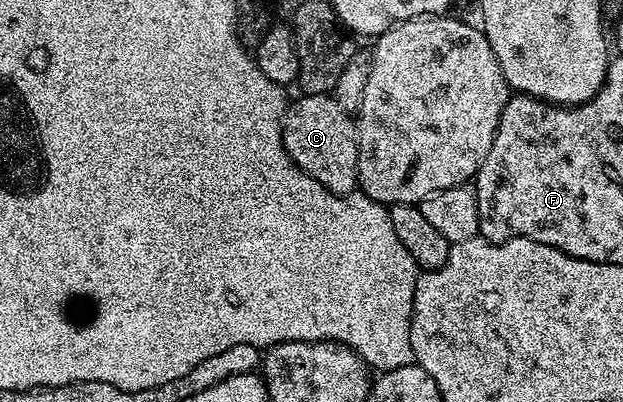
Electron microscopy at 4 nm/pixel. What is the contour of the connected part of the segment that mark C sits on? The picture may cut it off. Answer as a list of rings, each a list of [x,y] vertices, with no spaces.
[[[303,94],[289,104],[282,119],[284,149],[308,177],[320,181],[332,193],[351,194],[358,187],[358,125],[355,116],[335,101],[333,94]]]

